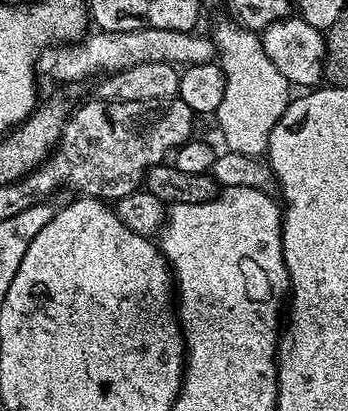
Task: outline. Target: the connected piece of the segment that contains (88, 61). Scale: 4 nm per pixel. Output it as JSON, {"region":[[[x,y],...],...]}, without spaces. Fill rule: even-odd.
{"region":[[[140,28],[130,32],[93,30],[76,42],[57,42],[44,48],[37,58],[37,70],[42,77],[50,76],[53,80],[62,80],[69,84],[72,80],[85,80],[96,72],[112,74],[147,62],[163,62],[174,66],[214,63],[215,49],[212,39],[208,35],[197,35],[196,31],[180,32],[158,28]]]}

